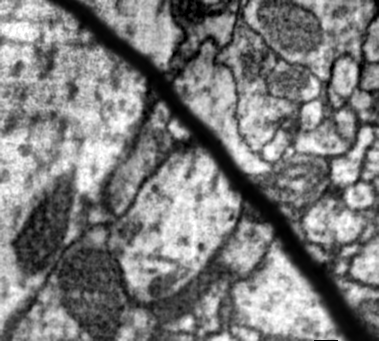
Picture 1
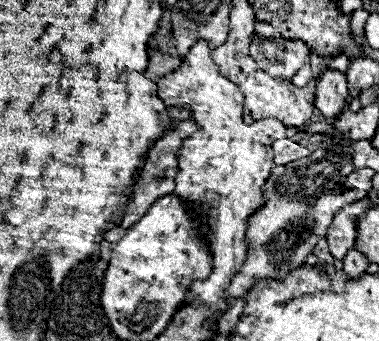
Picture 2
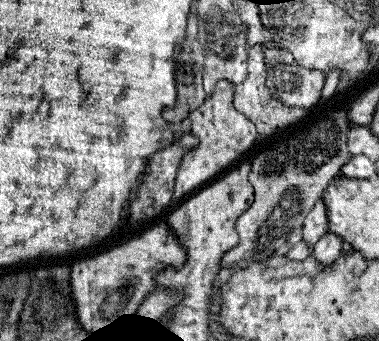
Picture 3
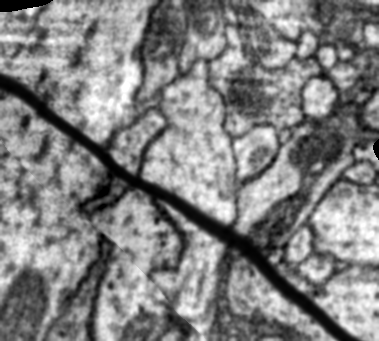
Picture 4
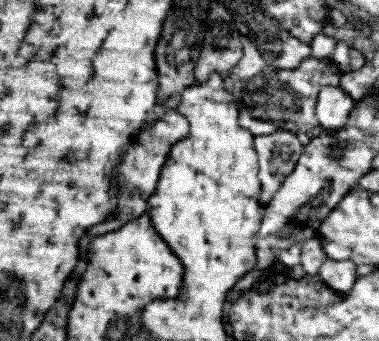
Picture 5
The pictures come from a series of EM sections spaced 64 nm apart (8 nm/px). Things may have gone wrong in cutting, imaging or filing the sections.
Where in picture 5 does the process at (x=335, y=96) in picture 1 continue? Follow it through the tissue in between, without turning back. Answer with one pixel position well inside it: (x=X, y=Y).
(x=334, y=104)

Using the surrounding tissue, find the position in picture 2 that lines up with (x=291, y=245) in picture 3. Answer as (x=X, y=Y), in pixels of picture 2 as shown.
(x=314, y=264)

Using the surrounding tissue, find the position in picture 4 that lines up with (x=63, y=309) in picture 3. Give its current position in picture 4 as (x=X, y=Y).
(x=89, y=326)

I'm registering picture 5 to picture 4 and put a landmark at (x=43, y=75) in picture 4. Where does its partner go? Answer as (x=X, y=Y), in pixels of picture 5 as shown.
(x=65, y=72)

